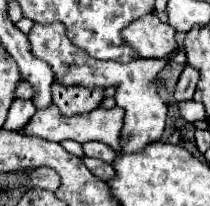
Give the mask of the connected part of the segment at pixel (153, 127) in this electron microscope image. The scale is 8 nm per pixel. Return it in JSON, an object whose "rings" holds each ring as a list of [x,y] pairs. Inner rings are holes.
{"rings":[[[54,22],[54,24],[34,24],[32,30],[28,32],[28,42],[30,42],[30,52],[48,62],[54,80],[64,86],[88,86],[88,88],[116,88],[116,104],[126,110],[126,130],[122,132],[122,154],[132,154],[140,152],[150,142],[160,140],[162,130],[164,130],[164,120],[166,120],[166,102],[158,96],[158,82],[156,74],[162,72],[170,58],[174,54],[168,54],[166,58],[134,58],[126,64],[122,62],[112,62],[112,60],[96,60],[88,56],[82,48],[72,44],[72,40],[66,36],[64,24]]]}

